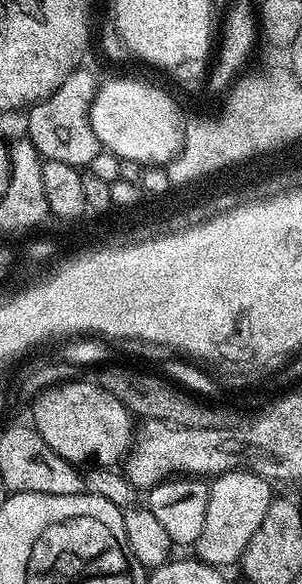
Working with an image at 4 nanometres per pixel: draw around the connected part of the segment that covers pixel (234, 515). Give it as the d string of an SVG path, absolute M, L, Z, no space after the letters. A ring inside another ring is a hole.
M239 468L217 475L209 485L208 509L204 527L194 545L197 559L217 568L225 568L241 561L248 542L260 528L268 506L274 499L271 483L249 469Z

